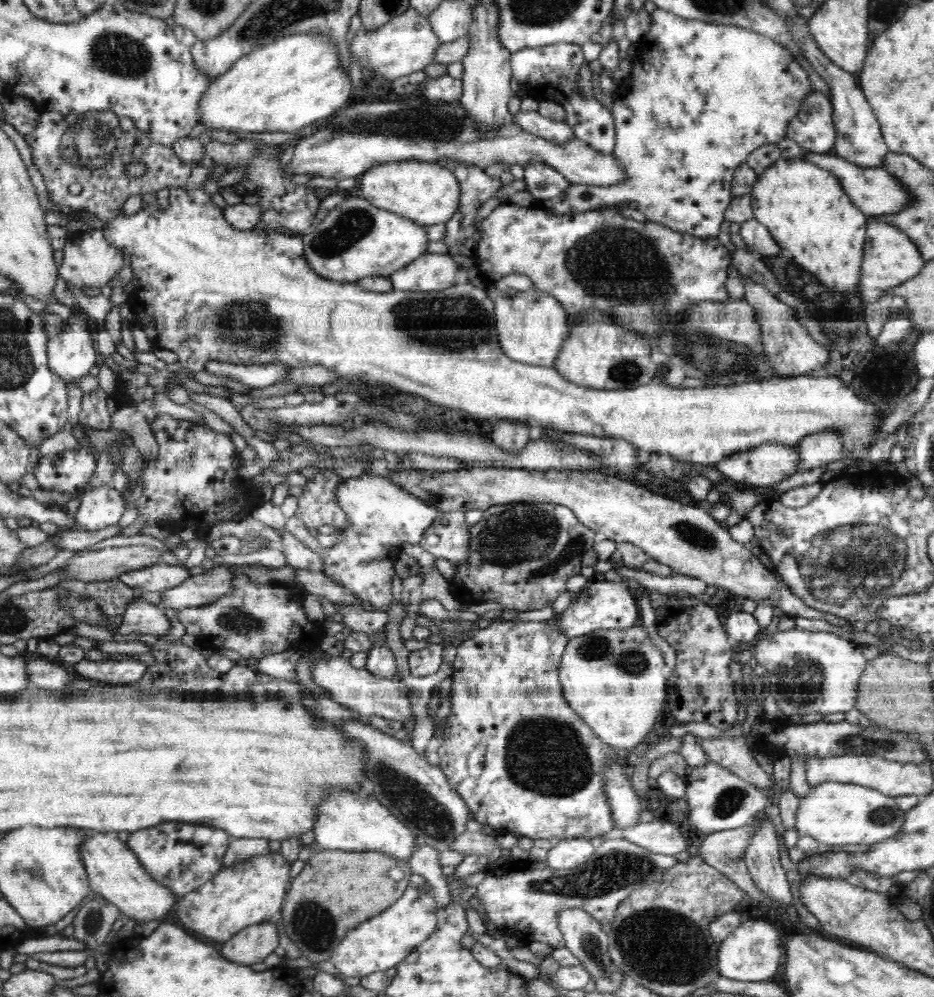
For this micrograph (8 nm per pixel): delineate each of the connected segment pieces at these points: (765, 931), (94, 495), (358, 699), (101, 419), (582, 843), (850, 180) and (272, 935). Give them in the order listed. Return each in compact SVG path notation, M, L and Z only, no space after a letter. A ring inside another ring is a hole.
M745 917L743 923L738 925L719 945L716 969L720 976L735 981L766 981L778 972L783 961L783 948L780 936L773 923Z
M108 486L88 491L80 499L75 524L77 528L81 526L83 530L90 532L118 523L127 507L121 492Z
M328 656L328 660L318 662L314 666L312 674L314 674L314 682L318 686L328 688L334 702L346 709L350 709L354 715L360 717L360 721L368 720L370 717L381 717L403 724L406 721L408 723L415 722L415 716L413 716L415 704L408 686L403 682L380 678L380 676L370 674L365 669L356 669L349 660L345 660L340 656Z
M100 386L89 393L84 393L81 401L80 422L94 430L108 430L110 428L108 398L110 396Z
M570 838L559 841L547 852L545 862L550 868L574 869L588 860L595 851L596 843L586 838Z
M813 151L806 153L803 159L835 174L836 178L839 178L839 182L843 185L844 193L867 216L872 215L874 218L878 218L890 213L900 213L902 210L908 210L908 206L912 206L916 202L915 196L908 191L908 188L903 186L903 183L899 182L898 178L895 178L894 175L884 170L881 166L876 168L860 167L836 154L829 155L828 153Z
M271 919L246 926L246 928L234 934L230 940L223 942L222 948L220 948L220 955L224 956L224 959L228 959L236 964L254 964L256 962L263 962L268 955L275 952L277 946L278 931Z

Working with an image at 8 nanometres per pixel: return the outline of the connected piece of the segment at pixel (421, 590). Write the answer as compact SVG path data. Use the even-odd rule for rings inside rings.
M403 542L400 545L403 554L412 555L420 563L420 574L423 583L406 594L408 611L400 624L402 641L413 638L413 629L416 625L417 612L422 601L435 598L449 611L468 611L469 606L464 602L456 602L450 593L450 581L446 580L436 569L436 557L428 552L420 543Z

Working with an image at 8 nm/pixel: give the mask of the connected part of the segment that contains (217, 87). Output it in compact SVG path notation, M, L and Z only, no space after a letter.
M311 32L280 37L247 54L226 73L215 77L199 102L197 122L210 132L296 132L344 108L352 96L352 84L348 77L338 61L338 51L325 37Z

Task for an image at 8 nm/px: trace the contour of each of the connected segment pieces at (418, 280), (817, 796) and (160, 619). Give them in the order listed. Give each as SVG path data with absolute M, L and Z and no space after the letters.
M426 253L388 278L399 291L436 291L456 285L463 276L449 254Z
M822 782L810 790L798 807L796 830L814 836L823 845L874 844L892 838L905 822L905 812L894 797L847 782Z
M136 599L132 604L126 606L117 632L120 634L139 632L161 636L169 630L170 619L165 615L164 610L158 608L154 603Z

